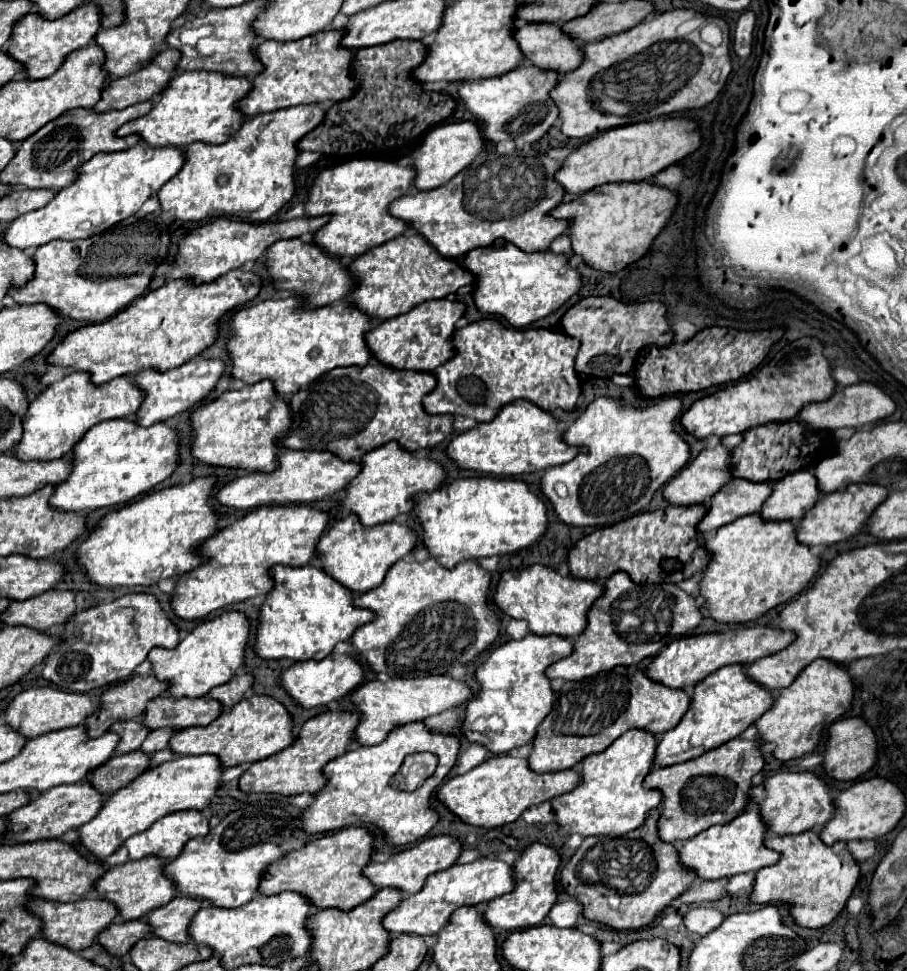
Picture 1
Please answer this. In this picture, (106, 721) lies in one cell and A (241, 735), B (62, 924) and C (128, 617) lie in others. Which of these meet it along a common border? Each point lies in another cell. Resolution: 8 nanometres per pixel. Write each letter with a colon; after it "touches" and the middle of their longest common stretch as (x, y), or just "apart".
A: apart
B: apart
C: touches (124, 679)

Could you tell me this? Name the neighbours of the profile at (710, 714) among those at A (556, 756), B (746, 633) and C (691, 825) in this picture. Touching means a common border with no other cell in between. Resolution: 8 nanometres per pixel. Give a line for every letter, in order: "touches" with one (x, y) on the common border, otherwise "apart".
A: touches (682, 717)
B: touches (716, 671)
C: touches (697, 756)

